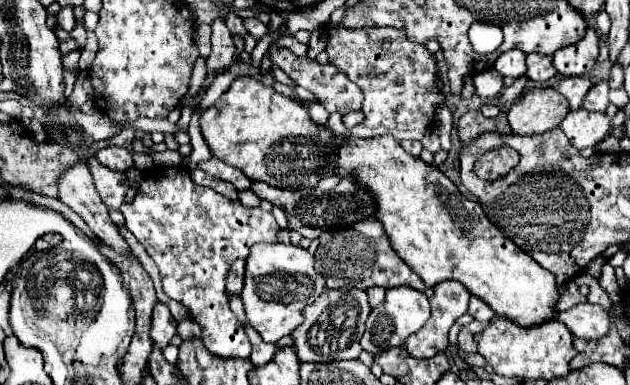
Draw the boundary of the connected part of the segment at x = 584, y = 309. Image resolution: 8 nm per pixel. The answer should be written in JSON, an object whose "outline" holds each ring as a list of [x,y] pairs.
{"outline":[[[578,304],[566,312],[558,314],[558,320],[566,324],[566,328],[576,338],[598,340],[610,332],[610,316],[602,306],[596,304]]]}

